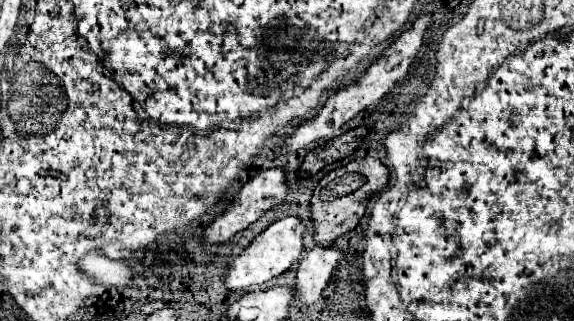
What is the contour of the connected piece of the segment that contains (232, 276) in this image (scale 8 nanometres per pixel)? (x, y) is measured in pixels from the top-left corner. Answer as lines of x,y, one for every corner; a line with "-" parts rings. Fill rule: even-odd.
286,216
278,222
274,222
272,226
268,226
260,236
256,236
252,240
252,244
240,256
236,256
230,262
230,270
226,274
226,288
232,292
242,292
248,286
262,284
278,274
286,272
300,258
300,254
304,250
304,244
302,244
304,232
306,232
306,226
300,220
300,216

